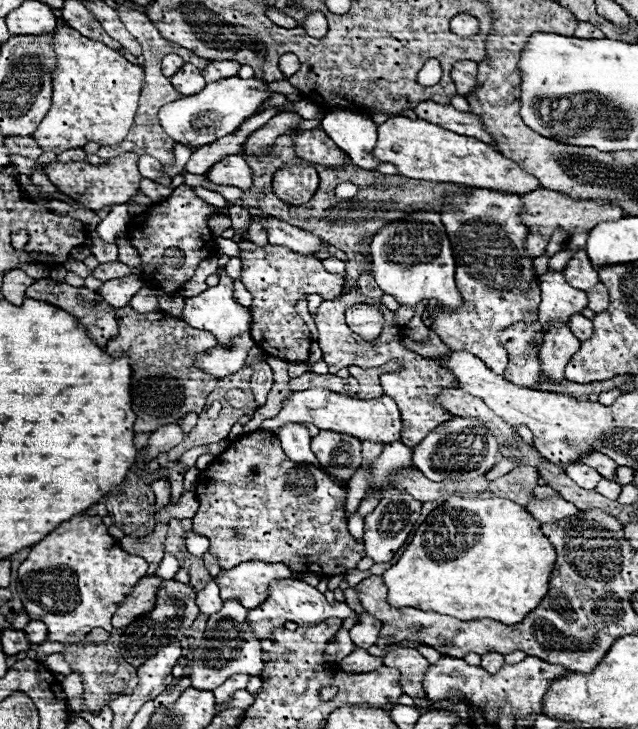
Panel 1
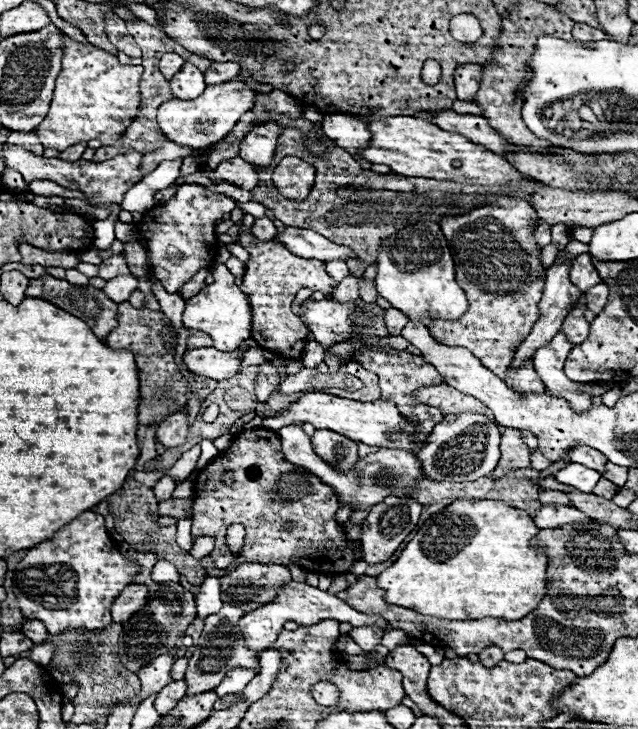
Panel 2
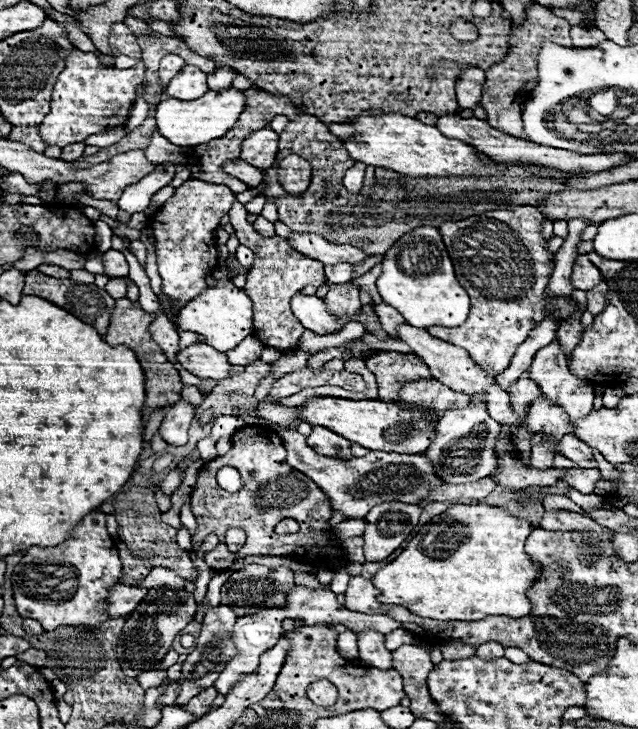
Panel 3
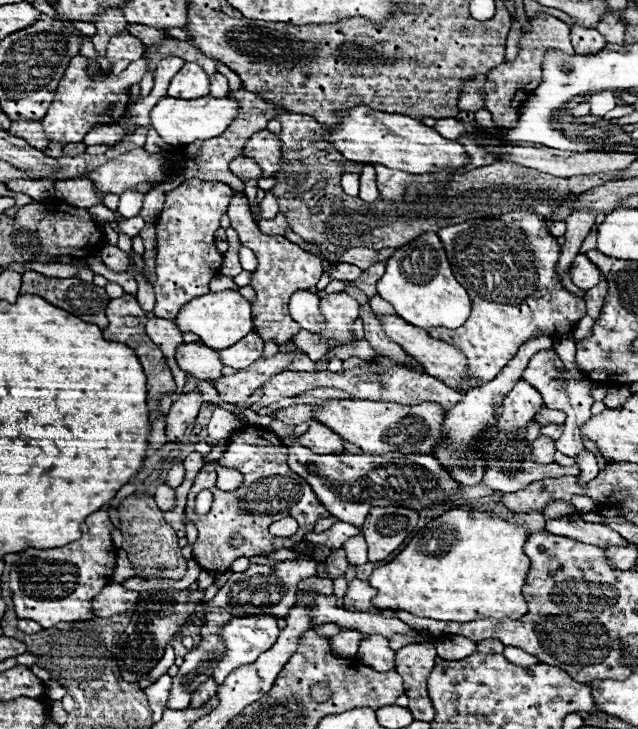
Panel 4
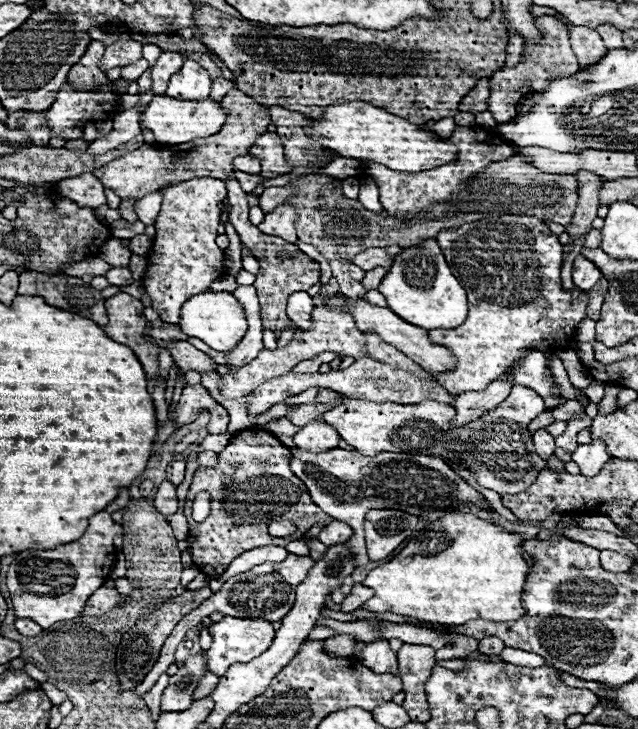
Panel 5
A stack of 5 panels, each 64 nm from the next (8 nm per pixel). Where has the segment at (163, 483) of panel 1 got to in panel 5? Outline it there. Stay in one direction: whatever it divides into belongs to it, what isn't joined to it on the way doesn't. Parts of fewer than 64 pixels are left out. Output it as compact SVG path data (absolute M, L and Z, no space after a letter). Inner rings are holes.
M174 460L168 464L166 468L166 478L172 482L172 484L180 484L184 480L184 470L186 470L186 460Z

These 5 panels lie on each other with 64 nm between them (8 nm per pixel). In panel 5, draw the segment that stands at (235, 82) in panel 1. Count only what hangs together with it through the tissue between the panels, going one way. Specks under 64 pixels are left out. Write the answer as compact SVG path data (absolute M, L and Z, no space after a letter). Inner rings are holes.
M154 96L140 116L140 126L148 128L158 144L184 144L194 138L208 138L216 134L226 122L226 112L214 100L176 100L170 96Z

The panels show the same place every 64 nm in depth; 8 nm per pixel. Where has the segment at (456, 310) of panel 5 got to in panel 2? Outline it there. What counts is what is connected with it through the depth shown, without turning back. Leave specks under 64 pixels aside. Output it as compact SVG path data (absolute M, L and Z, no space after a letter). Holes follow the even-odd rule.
M416 222L412 226L402 228L398 234L386 238L386 242L382 242L376 268L378 268L378 276L374 282L378 294L384 296L392 304L392 308L402 310L414 324L428 326L434 320L458 320L468 310L468 298L454 278L454 260L450 256L450 248L446 244L446 238L438 222Z

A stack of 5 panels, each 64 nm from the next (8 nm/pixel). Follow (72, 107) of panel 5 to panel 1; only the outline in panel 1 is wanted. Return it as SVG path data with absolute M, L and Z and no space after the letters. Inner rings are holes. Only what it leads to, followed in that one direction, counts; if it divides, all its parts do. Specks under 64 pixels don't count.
M66 22L56 28L54 50L58 56L58 68L54 70L52 106L32 134L38 140L38 146L46 152L60 154L70 148L80 148L86 142L98 142L100 146L122 142L138 110L144 68L130 64L102 42L84 38Z

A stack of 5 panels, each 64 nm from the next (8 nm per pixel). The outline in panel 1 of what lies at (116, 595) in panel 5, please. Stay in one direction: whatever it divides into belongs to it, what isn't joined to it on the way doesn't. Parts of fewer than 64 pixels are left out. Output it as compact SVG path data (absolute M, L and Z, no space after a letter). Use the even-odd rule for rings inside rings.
M156 576L140 580L138 586L132 588L132 594L128 594L126 600L118 604L118 610L114 612L114 618L112 618L112 626L124 628L130 622L134 622L134 618L152 610L154 600L156 600L156 590L160 588L160 584L162 580Z

